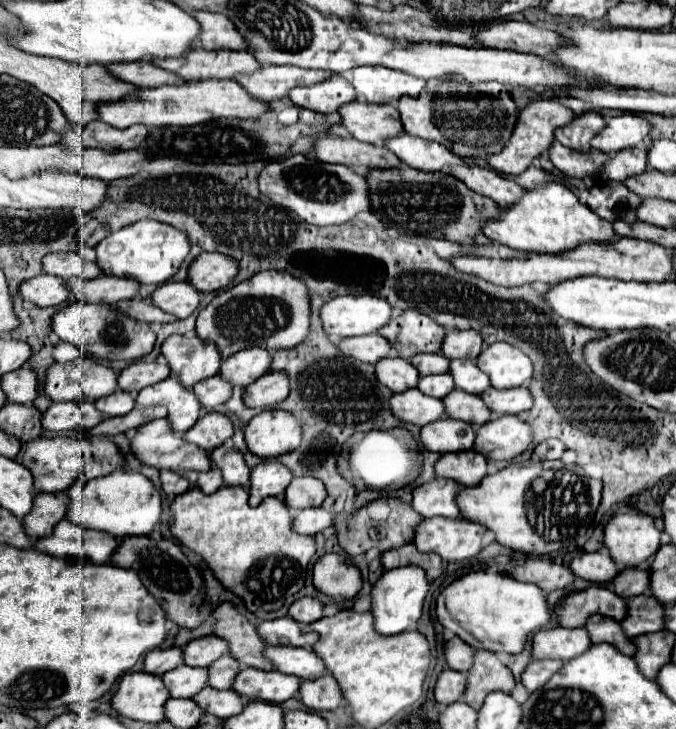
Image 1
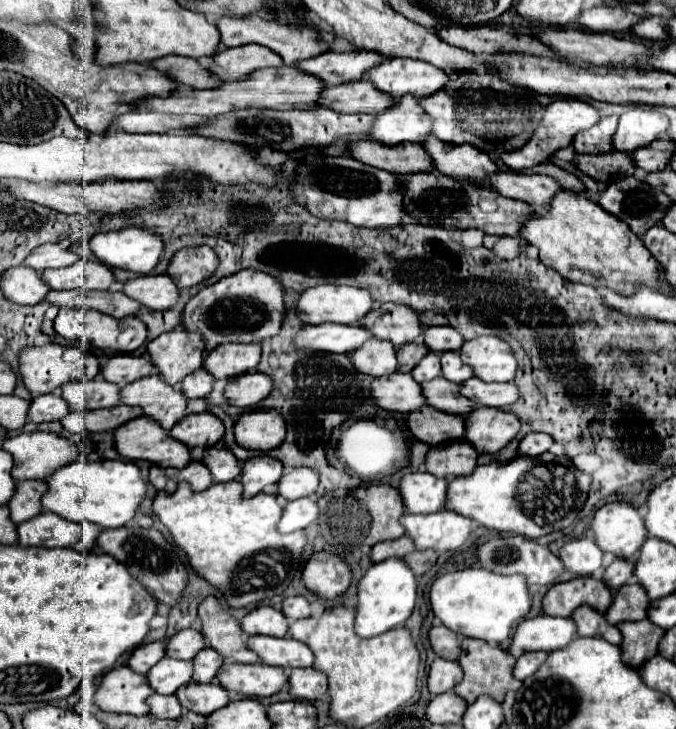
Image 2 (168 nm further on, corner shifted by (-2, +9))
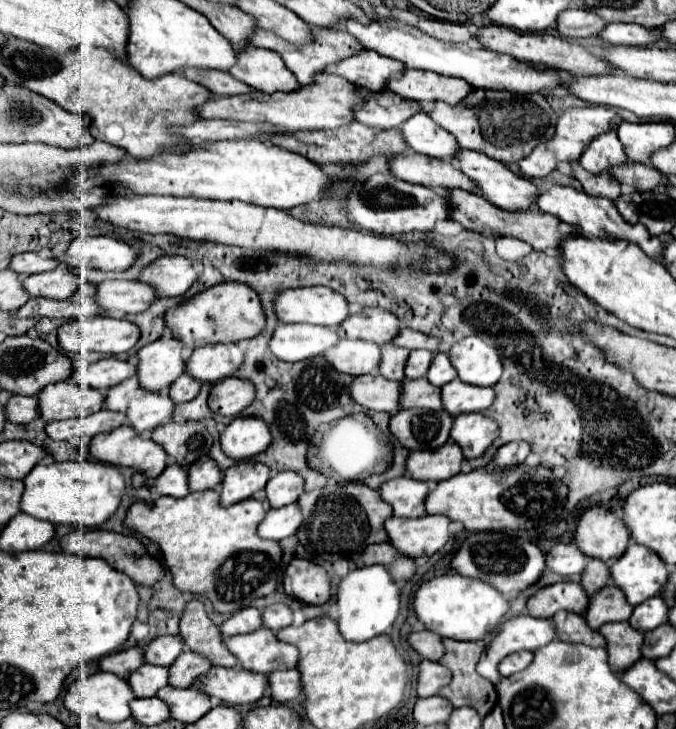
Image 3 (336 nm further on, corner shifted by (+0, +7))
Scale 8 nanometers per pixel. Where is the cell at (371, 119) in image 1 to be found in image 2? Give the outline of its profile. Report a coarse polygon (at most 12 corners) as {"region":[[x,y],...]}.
{"region":[[412,95],[376,115],[372,137],[424,145],[432,117]]}

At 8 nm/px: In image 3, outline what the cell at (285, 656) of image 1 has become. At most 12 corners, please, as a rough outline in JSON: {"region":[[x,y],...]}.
{"region":[[268,627],[230,637],[226,647],[248,671],[298,667],[298,649]]}

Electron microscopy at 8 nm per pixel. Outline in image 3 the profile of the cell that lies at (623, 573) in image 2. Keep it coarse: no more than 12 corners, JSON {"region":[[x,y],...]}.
{"region":[[590,559],[582,575],[588,595],[606,587],[610,581],[608,565]]}

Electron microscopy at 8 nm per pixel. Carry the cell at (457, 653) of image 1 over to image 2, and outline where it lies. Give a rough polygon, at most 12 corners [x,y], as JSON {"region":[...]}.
{"region":[[444,625],[428,631],[434,653],[458,659],[458,635]]}

